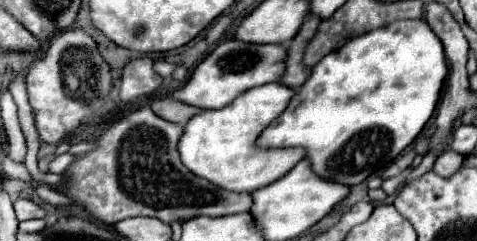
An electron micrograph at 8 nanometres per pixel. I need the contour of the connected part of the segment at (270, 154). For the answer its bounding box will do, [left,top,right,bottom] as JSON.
[178,82,304,192]

